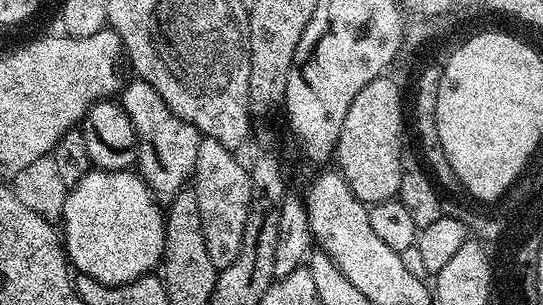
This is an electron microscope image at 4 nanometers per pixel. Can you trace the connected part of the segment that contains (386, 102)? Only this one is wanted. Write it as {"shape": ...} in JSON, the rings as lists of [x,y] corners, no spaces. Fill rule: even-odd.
{"shape":[[[390,76],[372,80],[352,100],[336,147],[336,169],[362,202],[373,204],[397,199],[402,171],[402,94]]]}

